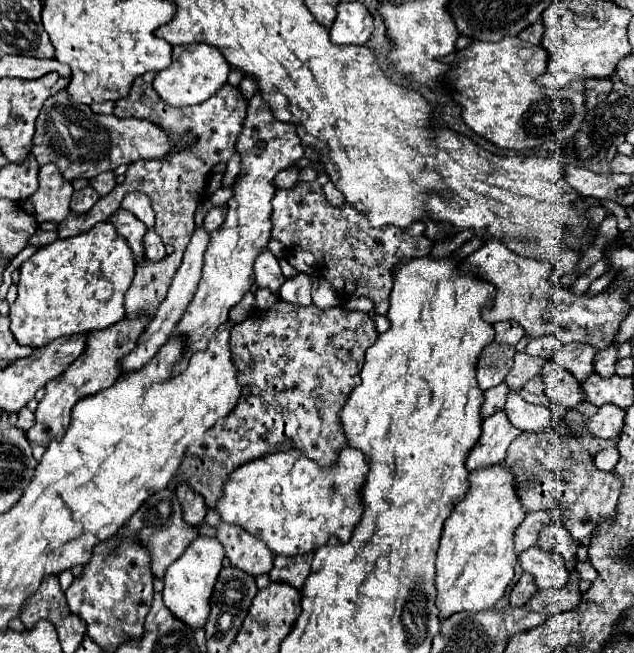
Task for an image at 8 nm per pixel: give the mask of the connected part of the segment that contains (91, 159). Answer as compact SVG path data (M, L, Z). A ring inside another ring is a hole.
M67 91L49 97L37 117L33 137L33 155L39 165L55 163L67 181L93 179L103 171L115 171L119 165L135 163L137 159L163 159L169 151L193 149L195 135L169 135L163 127L145 119L117 119L115 115L95 115L87 105L71 101Z

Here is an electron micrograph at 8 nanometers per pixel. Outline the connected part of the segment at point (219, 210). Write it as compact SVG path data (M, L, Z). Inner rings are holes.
M213 207L207 215L205 215L205 221L203 221L203 227L211 233L215 229L221 227L221 223L225 221L225 215L227 215L227 209L225 207Z

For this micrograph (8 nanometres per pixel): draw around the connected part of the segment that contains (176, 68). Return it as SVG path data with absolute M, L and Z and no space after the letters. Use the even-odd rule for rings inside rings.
M193 43L185 47L173 47L173 61L167 69L157 73L157 77L153 79L153 89L171 107L189 107L199 105L215 95L225 85L227 75L229 67L225 67L221 51L213 51L213 47L205 47L203 43Z

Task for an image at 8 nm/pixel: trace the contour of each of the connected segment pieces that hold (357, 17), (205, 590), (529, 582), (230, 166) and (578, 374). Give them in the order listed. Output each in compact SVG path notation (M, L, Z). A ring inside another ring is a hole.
M361 1L339 3L337 19L329 29L337 45L365 45L373 31L373 17Z
M197 537L185 553L167 567L165 571L165 589L163 589L163 603L165 607L185 625L191 629L201 629L209 617L209 597L217 575L221 571L221 561L225 557L225 549L217 543L215 537Z
M523 573L521 579L517 581L517 585L515 585L515 587L511 589L511 593L509 593L509 603L511 603L513 607L521 607L521 605L525 605L525 603L535 595L535 591L537 591L537 585L535 585L533 575Z
M236 151L232 158L227 162L227 168L223 177L222 187L228 187L232 185L240 170L241 159L239 153Z
M567 343L557 347L553 359L565 367L577 381L587 379L593 373L593 355L597 349L585 345L585 343Z

